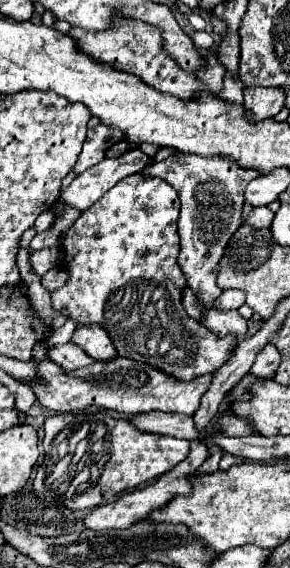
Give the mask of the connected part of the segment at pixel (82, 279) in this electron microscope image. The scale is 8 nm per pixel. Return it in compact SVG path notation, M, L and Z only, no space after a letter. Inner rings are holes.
M132 174L104 192L98 202L80 214L76 224L62 240L64 252L68 256L66 268L70 272L70 280L60 290L52 292L52 308L66 308L68 314L78 320L78 324L100 324L112 338L120 356L150 364L172 378L188 382L218 370L236 348L236 336L230 334L220 338L200 322L190 320L190 316L184 312L182 290L186 288L186 278L176 264L180 250L176 224L178 212L180 198L176 190L160 178Z

